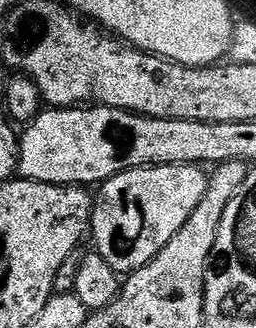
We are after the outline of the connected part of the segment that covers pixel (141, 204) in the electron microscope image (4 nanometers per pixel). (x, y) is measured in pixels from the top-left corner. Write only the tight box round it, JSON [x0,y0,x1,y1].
[89,163,209,277]

